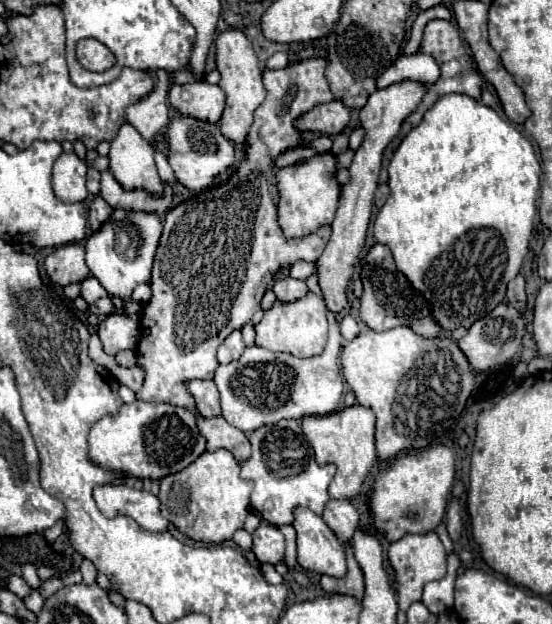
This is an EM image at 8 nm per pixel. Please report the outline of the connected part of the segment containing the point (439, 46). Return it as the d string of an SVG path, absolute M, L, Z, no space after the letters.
M432 19L432 21L428 21L428 23L426 23L426 29L424 29L422 43L420 43L420 47L418 47L418 53L432 55L432 57L436 59L436 63L440 65L440 71L442 71L442 73L440 73L440 79L438 79L436 83L428 85L426 95L424 95L424 99L418 103L416 111L410 113L410 115L404 119L400 133L398 133L398 135L392 139L392 143L386 147L384 159L382 159L380 183L386 183L386 181L388 181L388 163L390 163L390 157L392 157L392 153L394 153L394 149L398 147L398 143L406 137L406 133L408 133L412 127L416 127L416 125L422 121L422 115L426 113L426 109L430 109L442 95L448 95L448 93L464 93L464 95L468 95L468 97L472 97L472 99L480 99L482 75L478 73L474 61L470 61L470 55L468 55L468 51L464 49L464 43L462 43L462 39L460 39L458 29L456 29L450 21L442 21L442 19Z

